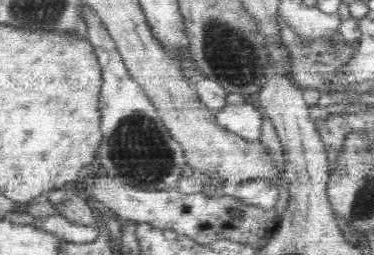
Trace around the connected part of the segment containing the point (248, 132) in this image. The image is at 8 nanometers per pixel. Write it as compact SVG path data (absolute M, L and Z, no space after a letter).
M255 100L246 104L228 104L222 113L217 115L217 122L230 133L256 143L262 135L265 114L260 110Z

